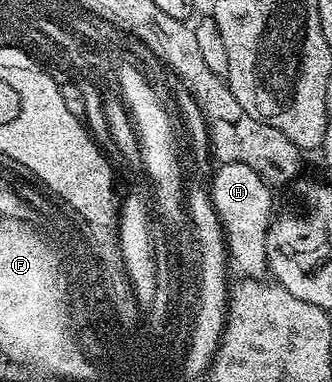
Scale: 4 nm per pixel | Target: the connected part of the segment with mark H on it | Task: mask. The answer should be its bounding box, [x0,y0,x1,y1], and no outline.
[210,163,273,277]

